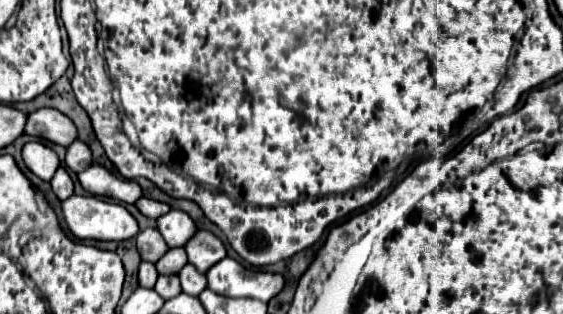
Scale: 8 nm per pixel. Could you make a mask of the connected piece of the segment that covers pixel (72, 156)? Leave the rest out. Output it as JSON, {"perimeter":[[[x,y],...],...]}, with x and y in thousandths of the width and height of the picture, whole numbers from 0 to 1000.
{"perimeter":[[[133,446],[123,471],[119,471],[119,497],[115,497],[115,522],[119,535],[126,535],[130,548],[147,548],[155,529],[162,529],[162,478],[151,452]]]}

